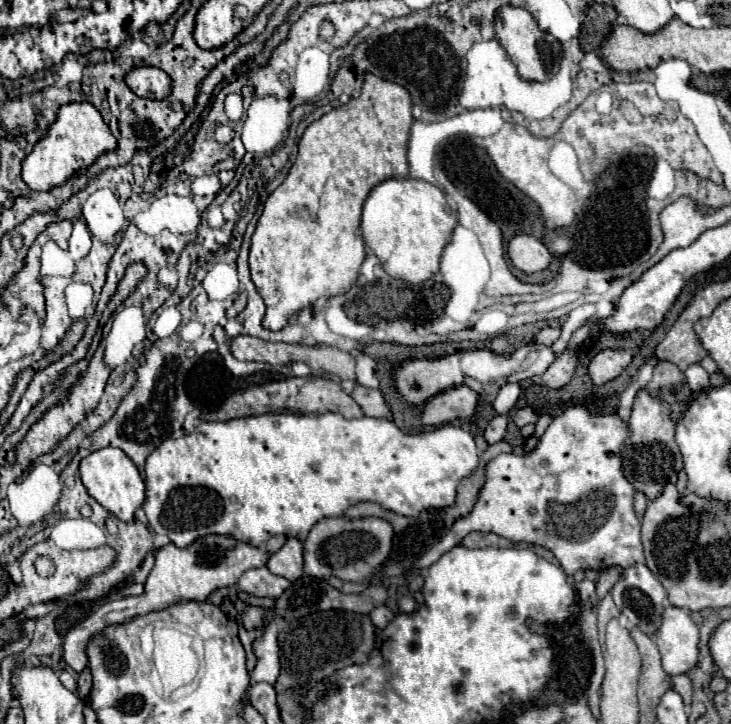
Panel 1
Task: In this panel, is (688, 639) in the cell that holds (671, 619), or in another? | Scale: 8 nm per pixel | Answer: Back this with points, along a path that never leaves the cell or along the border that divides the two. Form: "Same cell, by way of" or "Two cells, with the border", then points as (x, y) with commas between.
Same cell, by way of (682, 628)

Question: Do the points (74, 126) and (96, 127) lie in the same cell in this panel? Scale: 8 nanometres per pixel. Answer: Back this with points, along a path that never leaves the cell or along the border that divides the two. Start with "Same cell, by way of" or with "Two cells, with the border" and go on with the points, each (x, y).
Same cell, by way of (88, 132)

